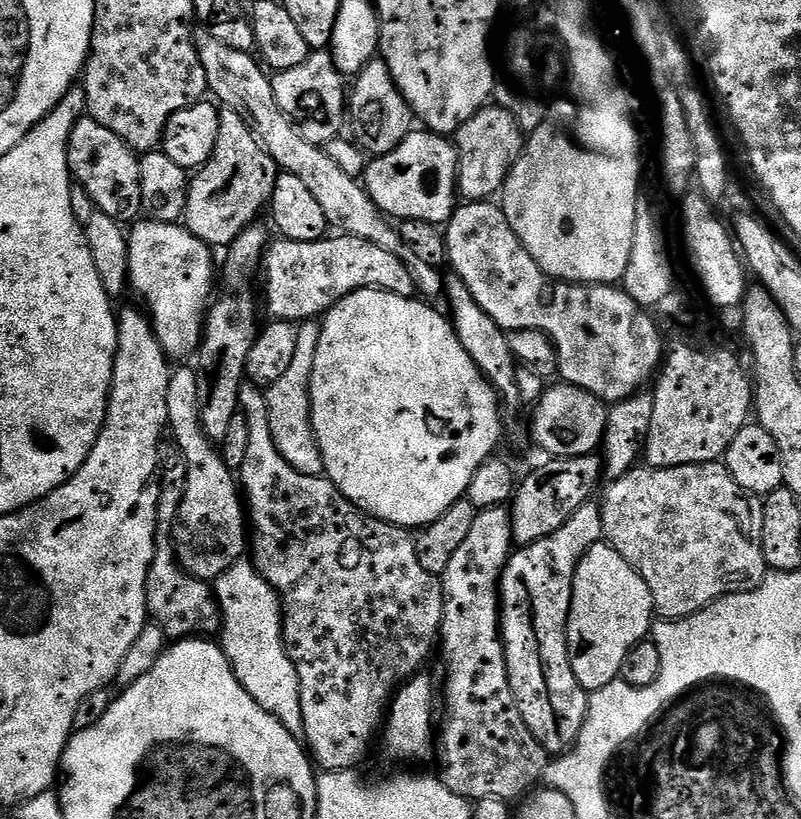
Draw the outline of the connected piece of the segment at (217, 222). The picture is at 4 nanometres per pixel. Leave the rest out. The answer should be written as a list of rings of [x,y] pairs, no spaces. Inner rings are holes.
[[[227,110],[220,112],[220,125],[214,148],[208,161],[191,177],[188,197],[182,217],[183,227],[194,238],[209,246],[227,246],[249,224],[257,221],[256,215],[265,211],[272,199],[278,169],[274,161],[260,148],[251,130],[238,114]]]

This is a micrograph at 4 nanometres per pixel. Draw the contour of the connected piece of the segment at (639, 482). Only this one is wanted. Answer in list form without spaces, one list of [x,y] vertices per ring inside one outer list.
[[[713,462],[710,464],[687,464],[686,466],[674,466],[673,468],[637,466],[631,472],[627,472],[625,476],[617,477],[612,484],[610,488],[605,490],[604,500],[602,499],[600,504],[600,518],[601,524],[604,527],[604,540],[615,552],[622,554],[622,558],[626,558],[626,562],[630,562],[632,569],[646,582],[646,586],[652,595],[653,609],[665,621],[686,619],[688,616],[702,611],[702,609],[710,606],[715,600],[722,599],[726,595],[753,591],[759,587],[765,576],[768,575],[770,569],[762,550],[763,507],[756,506],[756,509],[752,512],[751,502],[753,503],[753,501],[750,499],[749,493],[743,492],[738,486],[738,482],[734,482],[727,464]]]

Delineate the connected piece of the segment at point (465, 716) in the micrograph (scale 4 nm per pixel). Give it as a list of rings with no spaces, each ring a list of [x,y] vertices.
[[[507,507],[481,508],[474,518],[474,526],[470,526],[468,537],[462,541],[462,546],[450,558],[450,566],[446,566],[442,583],[444,585],[444,613],[440,623],[440,634],[438,637],[438,656],[444,659],[444,688],[442,684],[442,704],[444,700],[444,721],[439,721],[438,735],[434,740],[434,764],[440,767],[438,779],[444,783],[450,791],[463,796],[469,802],[477,802],[484,799],[498,799],[505,802],[519,801],[525,794],[531,793],[541,783],[544,769],[550,763],[549,753],[544,751],[543,746],[536,741],[534,734],[526,726],[526,722],[520,713],[520,706],[516,703],[514,694],[510,690],[510,678],[506,666],[506,654],[504,653],[504,642],[500,639],[500,575],[504,573],[504,567],[508,564],[508,557],[512,555],[514,545],[512,543],[512,527],[510,512]]]

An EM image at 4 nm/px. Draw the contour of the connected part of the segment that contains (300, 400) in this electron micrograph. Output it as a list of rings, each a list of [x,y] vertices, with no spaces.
[[[304,322],[296,328],[294,359],[290,362],[286,374],[282,374],[282,378],[278,378],[278,382],[274,382],[266,392],[270,434],[276,451],[290,467],[301,472],[303,476],[319,476],[324,470],[320,448],[317,447],[316,438],[312,434],[312,411],[308,406],[308,382],[314,364],[314,354],[318,350],[319,337],[319,323]]]

